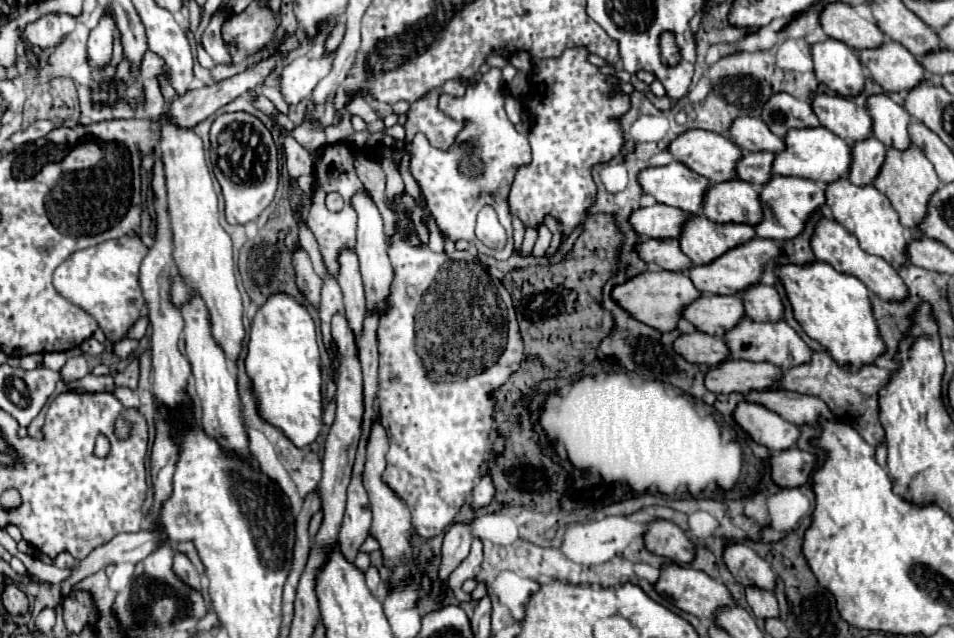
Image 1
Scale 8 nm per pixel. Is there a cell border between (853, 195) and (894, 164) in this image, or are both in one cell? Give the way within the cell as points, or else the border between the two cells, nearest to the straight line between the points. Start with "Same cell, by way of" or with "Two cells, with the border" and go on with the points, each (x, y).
Two cells, with the border (873, 183), (873, 186), (889, 199), (890, 205), (898, 214), (899, 222), (901, 222), (903, 228), (906, 228), (910, 241)

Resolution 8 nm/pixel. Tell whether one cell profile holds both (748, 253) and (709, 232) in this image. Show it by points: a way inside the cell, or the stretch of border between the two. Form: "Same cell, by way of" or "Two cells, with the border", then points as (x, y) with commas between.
Two cells, with the border (694, 265), (706, 266), (729, 252), (729, 250), (742, 246), (757, 237)

